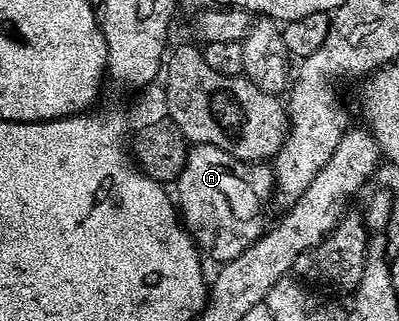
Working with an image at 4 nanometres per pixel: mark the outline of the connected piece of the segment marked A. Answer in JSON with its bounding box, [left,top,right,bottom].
[176,143,274,265]

